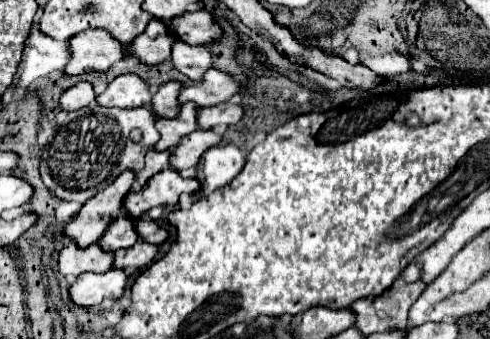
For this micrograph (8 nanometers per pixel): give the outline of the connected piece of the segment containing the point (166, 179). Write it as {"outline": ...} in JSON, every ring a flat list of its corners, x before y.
{"outline":[[166,169,156,173,140,191,128,193,122,201,122,207,130,219,138,219,144,211,158,205,176,205,182,193,194,193,200,189,198,179,184,179,176,171]]}

